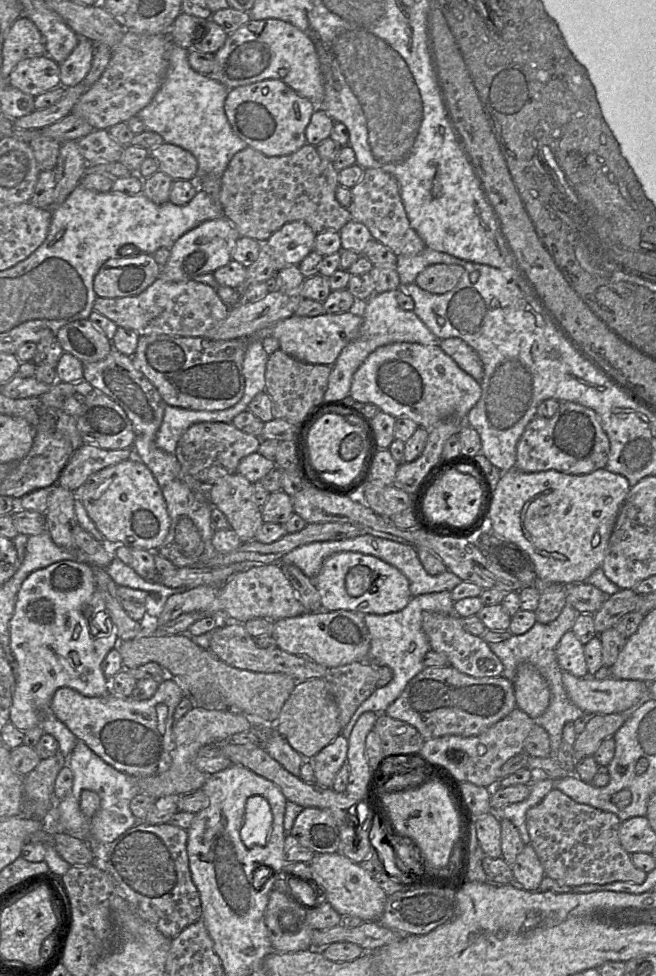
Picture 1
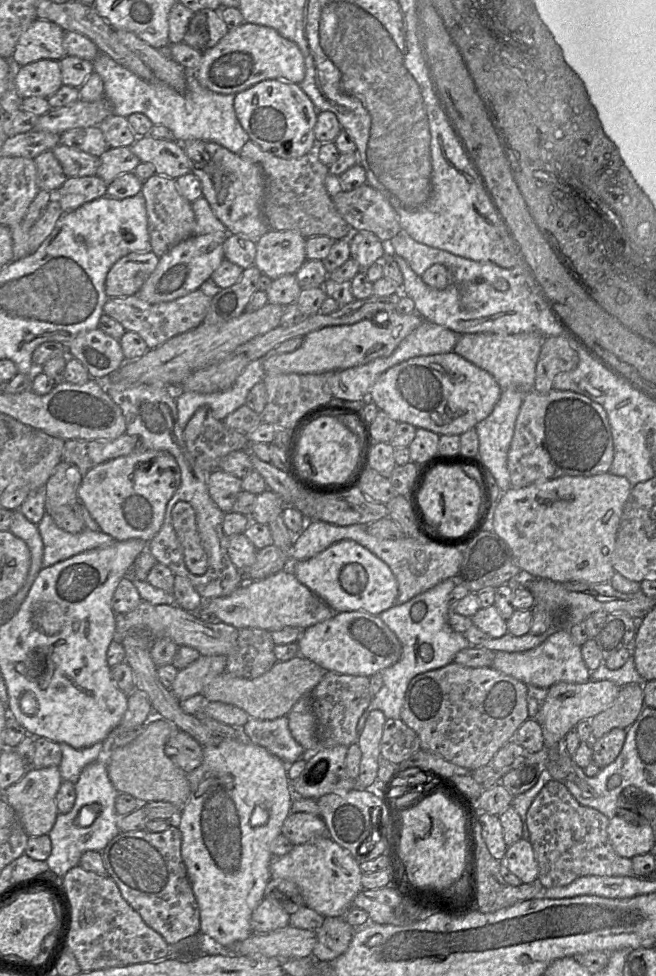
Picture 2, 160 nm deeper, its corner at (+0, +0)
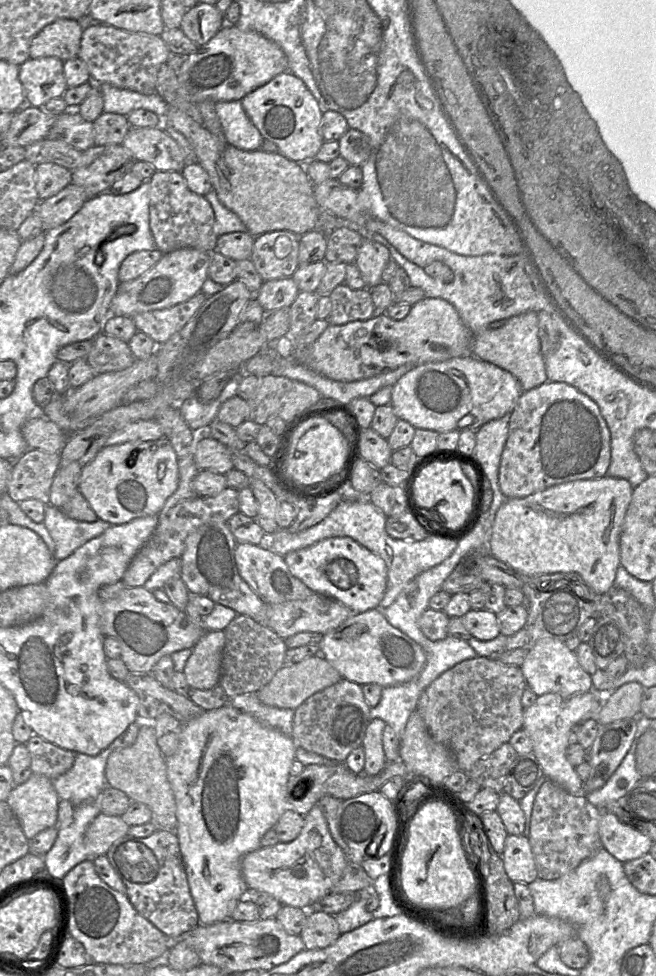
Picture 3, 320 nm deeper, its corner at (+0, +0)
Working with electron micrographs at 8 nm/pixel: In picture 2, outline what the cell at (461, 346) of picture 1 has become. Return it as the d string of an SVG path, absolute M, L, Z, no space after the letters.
M537 332L513 335L474 333L460 336L453 352L488 372L501 389L518 389L527 393L534 388L536 364L544 336Z

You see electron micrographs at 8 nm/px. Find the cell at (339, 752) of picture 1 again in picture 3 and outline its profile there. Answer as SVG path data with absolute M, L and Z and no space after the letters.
M401 760L389 762L374 776L355 774L345 765L320 765L310 764L304 766L302 772L296 776L290 776L286 784L286 809L291 809L305 816L323 796L333 796L340 800L346 800L364 793L379 791L381 786L394 776L404 777L408 774L407 768Z

